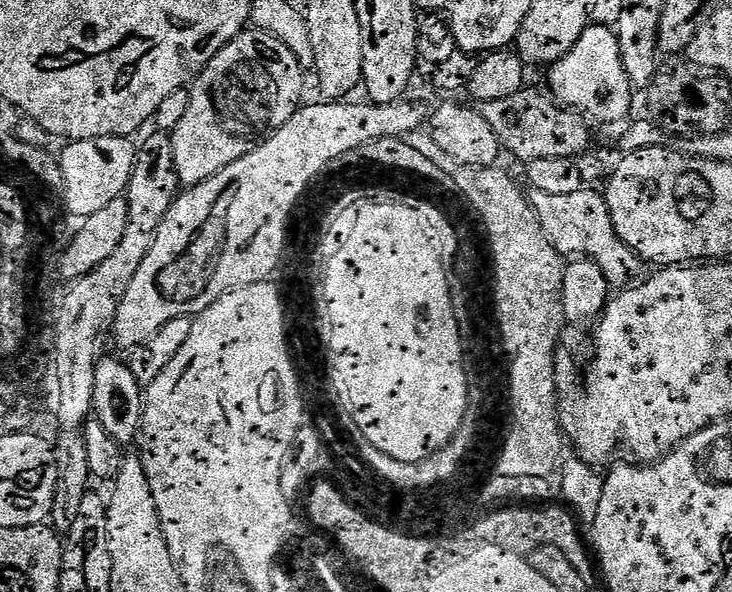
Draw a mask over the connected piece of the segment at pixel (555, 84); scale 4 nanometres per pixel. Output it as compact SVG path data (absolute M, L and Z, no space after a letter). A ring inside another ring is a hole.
M589 25L580 36L574 48L562 59L549 67L551 91L569 109L575 110L600 124L614 124L622 121L632 106L634 89L628 81L622 66L620 44L615 31L608 25ZM556 91L556 92L555 92Z

